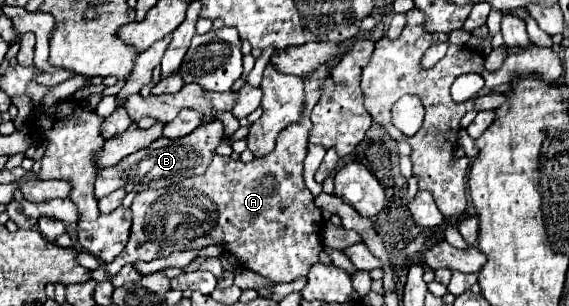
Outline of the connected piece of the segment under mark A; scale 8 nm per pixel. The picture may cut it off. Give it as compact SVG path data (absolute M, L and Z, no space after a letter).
M318 68L306 78L306 112L294 124L290 124L284 132L280 132L276 140L276 148L264 156L254 158L252 162L232 160L214 156L208 170L200 176L192 176L182 180L180 184L172 184L160 190L146 190L136 194L132 202L132 230L130 240L120 256L114 262L92 272L92 280L110 280L124 264L134 260L156 260L164 258L174 250L200 250L208 244L220 244L228 254L234 254L240 260L240 266L250 268L274 282L292 282L298 276L306 276L308 270L318 262L318 254L322 250L320 226L322 226L322 210L314 206L314 196L304 186L302 180L302 162L308 146L308 132L312 128L310 112L314 104L320 100L320 84L330 76L330 68Z

